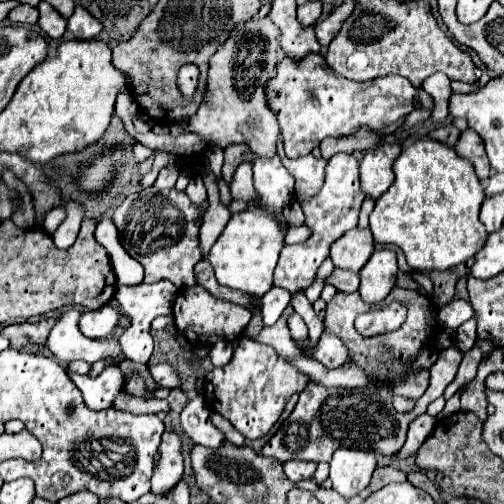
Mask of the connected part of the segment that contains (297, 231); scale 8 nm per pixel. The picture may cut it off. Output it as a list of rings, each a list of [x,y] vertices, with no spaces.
[[[290,227],[288,229],[288,239],[286,239],[286,243],[290,245],[290,243],[298,243],[298,241],[304,241],[304,239],[308,239],[312,235],[312,231],[308,229],[308,227]]]

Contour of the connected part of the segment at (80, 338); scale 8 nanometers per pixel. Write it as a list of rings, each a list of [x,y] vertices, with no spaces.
[[[66,309],[60,321],[48,335],[46,347],[60,363],[72,363],[76,359],[94,363],[104,357],[124,357],[120,345],[112,339],[88,339],[78,329],[80,311]]]

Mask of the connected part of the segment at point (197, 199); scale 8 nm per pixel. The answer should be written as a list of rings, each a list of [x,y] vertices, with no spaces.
[[[192,177],[192,181],[188,183],[188,187],[186,187],[186,195],[192,199],[192,203],[194,205],[198,205],[198,207],[202,207],[204,203],[206,203],[206,199],[208,199],[208,193],[206,193],[206,187],[204,187],[204,181],[202,181],[202,177]]]

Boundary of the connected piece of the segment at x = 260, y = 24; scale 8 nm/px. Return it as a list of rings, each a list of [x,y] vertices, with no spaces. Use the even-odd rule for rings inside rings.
[[[250,19],[228,37],[228,43],[216,51],[208,71],[208,103],[204,103],[194,117],[178,121],[186,131],[202,135],[206,143],[230,147],[244,143],[258,157],[272,159],[278,149],[278,123],[264,103],[264,83],[272,77],[280,51],[280,29],[268,19]]]

